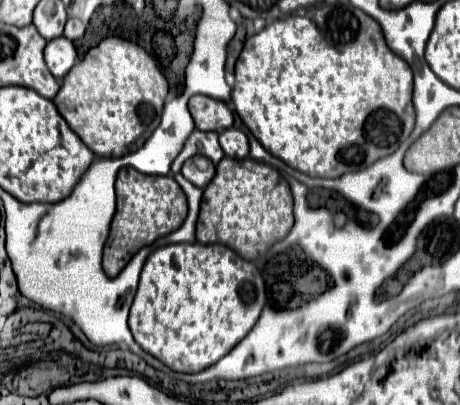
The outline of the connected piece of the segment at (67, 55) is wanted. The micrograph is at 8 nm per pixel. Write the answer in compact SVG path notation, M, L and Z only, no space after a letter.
M59 36L59 38L47 42L47 46L45 46L45 62L47 62L49 72L57 80L61 80L71 70L75 60L77 60L75 44L71 40L67 40L65 36Z

